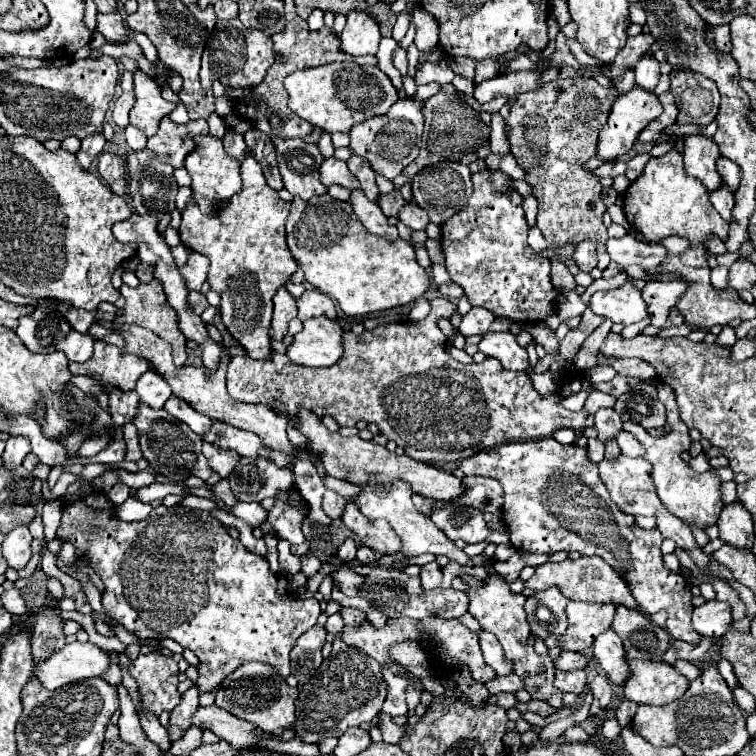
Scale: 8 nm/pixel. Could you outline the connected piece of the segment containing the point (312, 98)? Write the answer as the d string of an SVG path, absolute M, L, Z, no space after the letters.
M330 62L316 68L294 70L284 86L290 94L290 110L328 134L348 132L358 122L386 114L398 100L396 88L378 66L358 66L354 62Z

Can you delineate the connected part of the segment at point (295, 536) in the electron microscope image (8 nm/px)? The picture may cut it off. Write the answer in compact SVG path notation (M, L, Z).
M276 500L272 510L268 510L268 520L266 522L274 528L278 538L288 540L290 544L302 544L304 542L302 524L304 524L306 516L308 516L308 512L304 510L302 504L294 506L290 502Z

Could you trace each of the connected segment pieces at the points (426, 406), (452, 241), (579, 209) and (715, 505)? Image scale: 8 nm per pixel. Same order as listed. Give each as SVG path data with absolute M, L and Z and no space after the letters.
M448 298L430 300L432 312L420 322L400 322L386 324L376 330L364 332L364 342L360 342L352 332L344 332L342 358L328 368L306 368L298 364L290 364L286 354L272 352L268 360L252 360L250 356L232 356L230 370L226 376L228 392L238 402L248 404L272 404L278 400L278 406L284 406L288 412L296 412L298 406L310 408L316 416L334 416L340 426L356 426L356 422L366 420L374 422L380 432L394 440L400 448L406 450L406 456L438 464L438 462L458 462L470 458L470 454L478 454L484 448L534 440L552 436L560 428L582 430L586 422L586 414L570 412L562 406L562 396L558 392L550 396L540 396L532 386L532 380L526 372L510 372L504 370L502 364L494 358L486 358L482 364L462 364L448 356L444 342L446 336L436 326L438 318L450 318L456 306Z
M480 170L472 174L474 192L468 200L468 206L456 216L448 218L442 224L442 250L446 256L446 266L450 278L464 288L472 306L486 308L496 316L504 316L516 322L544 320L546 314L554 310L554 300L558 292L550 282L550 260L534 254L528 246L528 224L524 218L524 196L520 196L512 186L512 178L502 170Z
M594 78L562 80L546 84L534 92L520 94L512 102L512 112L506 120L512 154L528 172L526 182L538 198L538 228L542 230L542 236L550 242L550 246L564 246L566 242L592 238L597 245L597 267L601 271L610 264L605 247L607 228L602 224L606 206L600 198L600 178L586 170L584 164L596 156L598 134L608 120L616 96L616 90L602 88Z
M658 384L658 400L666 406L666 424L672 428L670 432L666 432L664 436L654 438L652 434L648 434L646 430L636 422L623 422L623 430L632 432L638 442L646 448L644 458L652 464L652 480L654 486L658 490L658 498L662 500L662 504L666 506L666 510L678 518L682 518L686 524L696 524L698 528L706 528L710 524L716 524L724 502L722 502L722 492L720 492L720 484L722 480L718 478L718 474L714 470L708 470L704 474L698 474L690 468L690 464L686 464L680 454L688 450L690 446L690 436L688 436L688 428L686 424L680 420L678 416L678 404L674 398L674 392L668 384Z

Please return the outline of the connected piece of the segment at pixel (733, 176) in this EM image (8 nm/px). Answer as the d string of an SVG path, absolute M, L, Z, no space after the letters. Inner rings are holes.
M720 156L720 158L716 160L716 166L718 166L718 172L720 172L720 176L724 178L724 182L730 186L730 190L736 192L738 182L740 182L740 178L742 178L740 166L734 164L730 158L724 158L724 156Z

